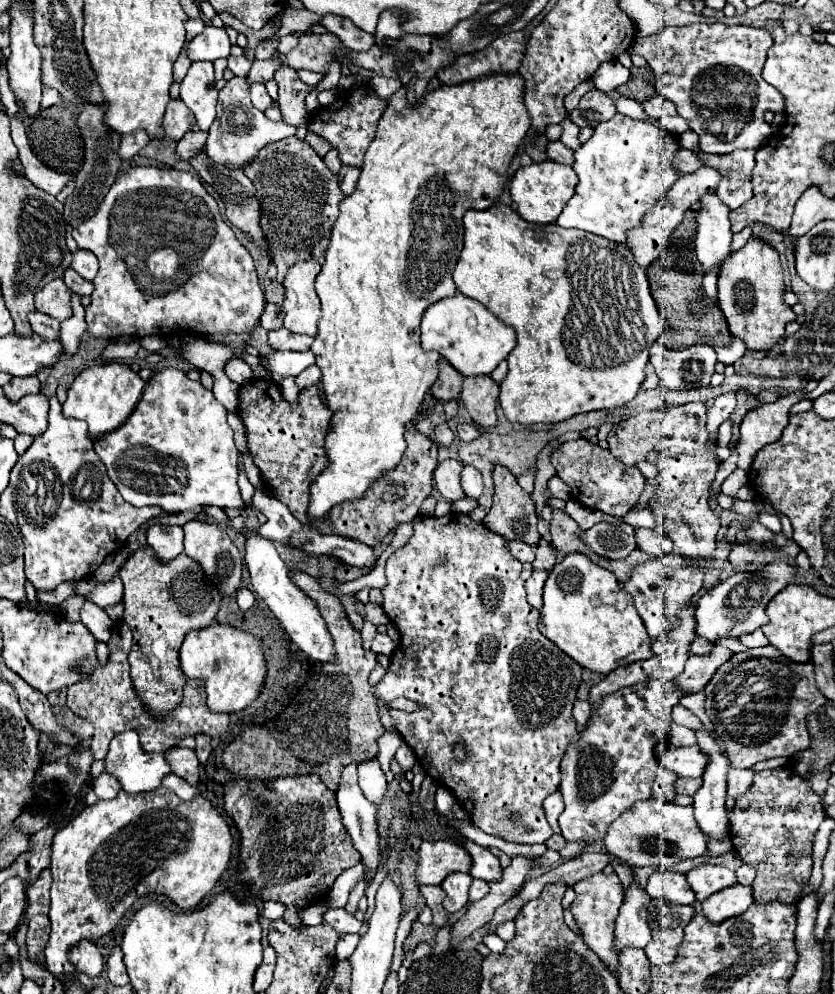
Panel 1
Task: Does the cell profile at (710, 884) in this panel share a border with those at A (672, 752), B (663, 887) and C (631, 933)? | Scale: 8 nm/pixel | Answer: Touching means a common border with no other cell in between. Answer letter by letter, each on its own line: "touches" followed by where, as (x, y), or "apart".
A: apart
B: touches (691, 889)
C: apart

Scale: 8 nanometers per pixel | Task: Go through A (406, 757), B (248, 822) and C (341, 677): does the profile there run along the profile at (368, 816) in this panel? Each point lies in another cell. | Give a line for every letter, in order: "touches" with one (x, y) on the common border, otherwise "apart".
A: apart
B: touches (346, 827)
C: touches (341, 773)

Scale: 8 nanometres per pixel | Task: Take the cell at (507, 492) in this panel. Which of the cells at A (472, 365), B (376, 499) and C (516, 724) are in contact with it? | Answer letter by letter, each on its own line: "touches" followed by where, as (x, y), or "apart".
A: apart
B: apart
C: touches (495, 531)

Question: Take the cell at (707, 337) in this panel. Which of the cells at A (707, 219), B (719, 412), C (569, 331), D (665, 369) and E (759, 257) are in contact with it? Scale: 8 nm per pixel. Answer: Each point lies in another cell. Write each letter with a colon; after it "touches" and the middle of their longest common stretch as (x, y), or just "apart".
A: touches (696, 255)
B: apart
C: touches (656, 303)
D: touches (685, 347)
E: touches (726, 320)

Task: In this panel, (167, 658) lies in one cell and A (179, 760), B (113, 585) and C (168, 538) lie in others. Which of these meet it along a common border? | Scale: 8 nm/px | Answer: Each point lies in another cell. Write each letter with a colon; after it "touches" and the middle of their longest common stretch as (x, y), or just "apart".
A: apart
B: touches (123, 586)
C: touches (160, 559)

